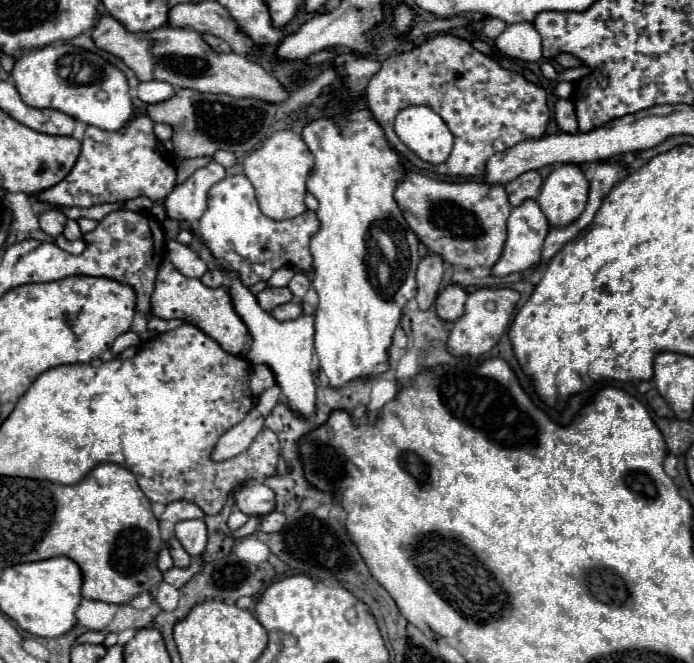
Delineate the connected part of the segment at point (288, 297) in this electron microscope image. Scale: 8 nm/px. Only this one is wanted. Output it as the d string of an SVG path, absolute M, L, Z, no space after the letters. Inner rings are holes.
M266 287L264 291L260 291L256 295L256 299L264 311L272 311L278 305L290 303L294 299L294 295L290 293L288 287Z

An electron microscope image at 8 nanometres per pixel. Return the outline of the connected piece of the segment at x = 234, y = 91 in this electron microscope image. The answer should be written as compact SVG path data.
M102 15L90 33L94 45L102 51L108 51L120 57L140 81L164 81L174 87L188 87L202 93L226 93L234 97L256 97L272 103L280 103L288 97L286 89L280 81L270 75L264 67L250 63L246 57L238 53L218 53L208 43L204 43L202 35L192 29L174 29L174 27L158 27L154 31L128 31L120 21L112 15Z

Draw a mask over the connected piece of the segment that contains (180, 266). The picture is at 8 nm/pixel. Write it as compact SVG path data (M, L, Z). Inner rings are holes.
M178 241L166 243L166 259L172 261L172 265L186 277L200 279L206 273L206 263L188 247Z

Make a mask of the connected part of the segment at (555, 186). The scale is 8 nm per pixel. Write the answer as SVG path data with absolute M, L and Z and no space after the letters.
M564 163L548 175L536 201L552 225L564 227L584 211L588 189L590 183L584 171L578 165Z

